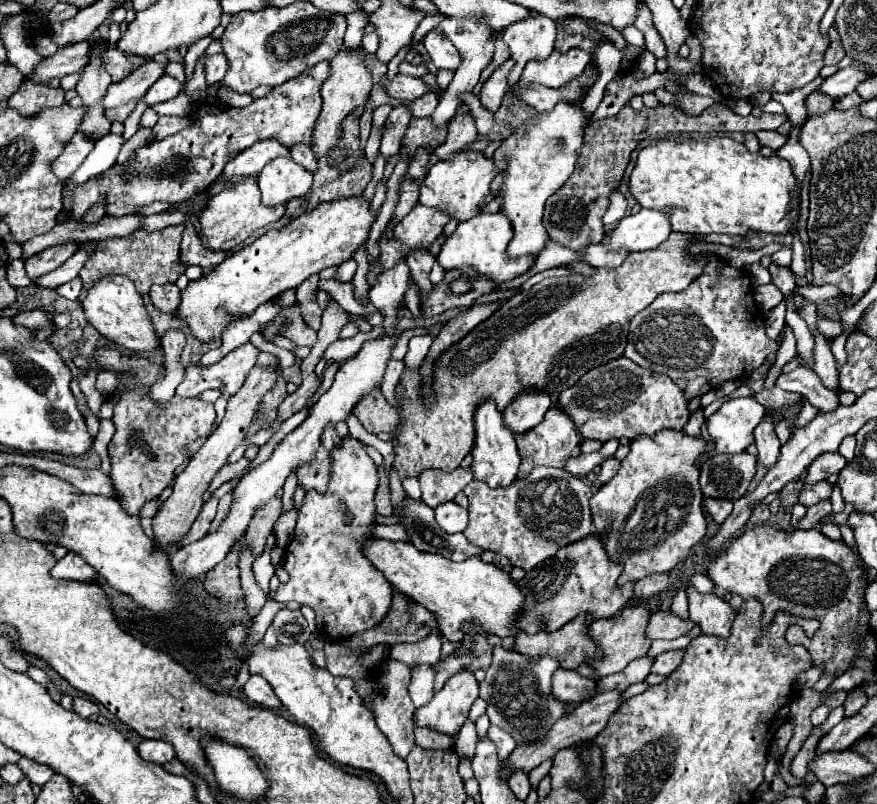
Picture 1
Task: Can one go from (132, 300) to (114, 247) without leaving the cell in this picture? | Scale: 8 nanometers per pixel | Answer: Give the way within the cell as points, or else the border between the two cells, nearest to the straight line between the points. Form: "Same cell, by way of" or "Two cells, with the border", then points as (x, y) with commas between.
Two cells, with the border (80, 300), (86, 297), (90, 287), (93, 287), (95, 282), (110, 275), (121, 275), (129, 278), (136, 286), (136, 289), (144, 295)

